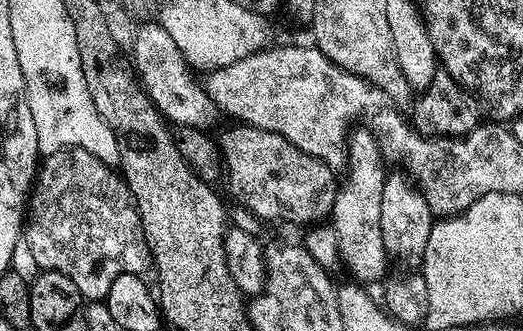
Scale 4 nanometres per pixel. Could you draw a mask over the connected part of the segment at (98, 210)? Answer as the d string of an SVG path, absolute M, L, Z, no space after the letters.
M61 149L60 151L56 151L55 153L45 154L44 160L41 162L40 168L36 173L36 180L32 186L32 192L28 198L28 212L24 218L24 240L26 246L28 247L28 251L32 251L32 259L36 259L36 263L38 264L39 270L45 271L51 269L52 271L56 271L60 275L68 275L68 279L72 279L72 283L76 283L76 287L82 292L83 298L87 302L90 303L98 303L106 298L108 295L108 291L112 287L112 283L115 279L121 275L122 273L136 273L139 275L145 274L145 269L148 270L152 265L152 254L150 252L150 242L146 240L146 235L142 231L142 220L140 219L140 215L138 214L138 209L134 206L134 197L130 194L130 188L126 186L126 182L123 181L121 172L115 171L111 166L105 165L99 157L93 157L88 151L84 151L83 149Z

